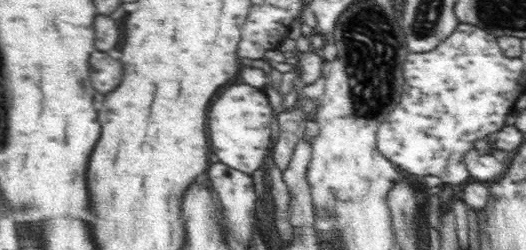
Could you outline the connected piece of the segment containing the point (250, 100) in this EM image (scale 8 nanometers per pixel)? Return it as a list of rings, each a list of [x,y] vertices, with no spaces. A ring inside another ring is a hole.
[[[239,83],[223,89],[223,93],[213,101],[207,119],[207,135],[219,162],[250,176],[260,169],[271,143],[274,110],[263,88]]]

